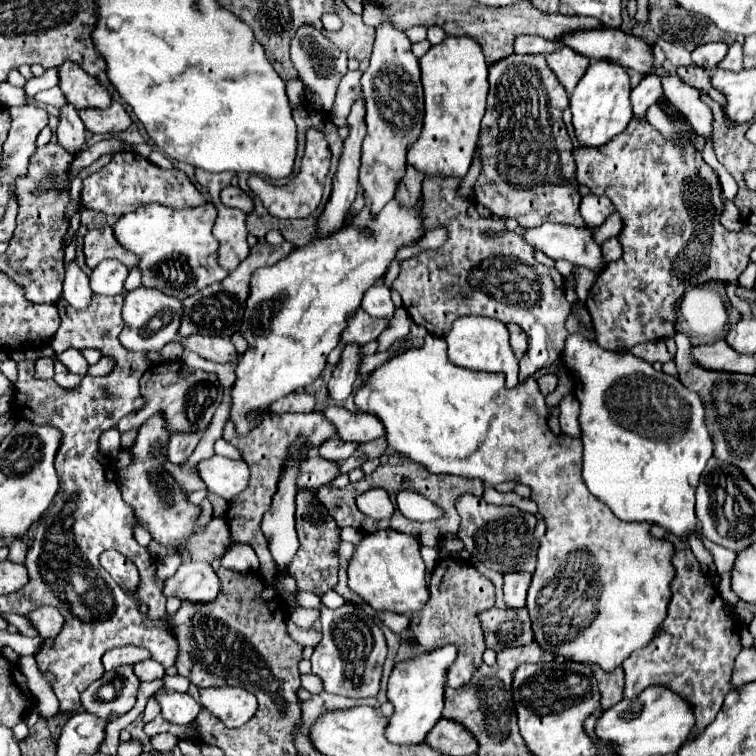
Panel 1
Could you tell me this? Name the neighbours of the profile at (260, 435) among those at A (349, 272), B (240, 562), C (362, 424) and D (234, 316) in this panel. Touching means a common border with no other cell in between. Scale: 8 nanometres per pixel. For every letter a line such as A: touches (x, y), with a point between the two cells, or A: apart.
A: touches (250, 431)
B: touches (253, 551)
C: touches (333, 423)
D: apart

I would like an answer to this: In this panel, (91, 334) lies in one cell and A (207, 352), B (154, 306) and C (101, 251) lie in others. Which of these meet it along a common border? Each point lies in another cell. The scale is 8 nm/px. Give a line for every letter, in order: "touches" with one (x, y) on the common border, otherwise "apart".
A: apart
B: touches (123, 322)
C: apart

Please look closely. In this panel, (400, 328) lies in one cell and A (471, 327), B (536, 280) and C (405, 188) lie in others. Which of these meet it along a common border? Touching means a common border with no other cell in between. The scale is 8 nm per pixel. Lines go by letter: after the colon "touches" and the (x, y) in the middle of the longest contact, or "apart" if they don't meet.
A: apart
B: touches (407, 313)
C: apart

